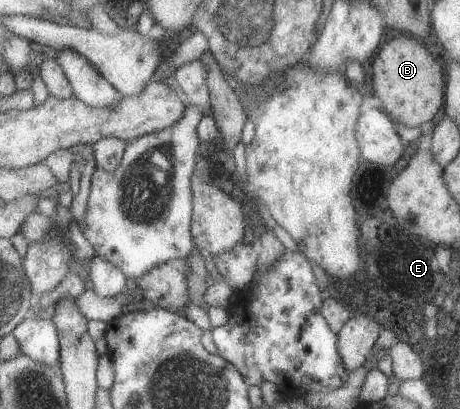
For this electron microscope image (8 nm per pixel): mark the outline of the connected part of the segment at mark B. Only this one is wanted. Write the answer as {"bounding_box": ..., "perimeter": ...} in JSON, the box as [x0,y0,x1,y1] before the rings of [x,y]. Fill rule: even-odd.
{"bounding_box":[367,34,444,128],"perimeter":[[[392,34],[391,40],[382,44],[380,49],[376,50],[373,58],[370,60],[371,80],[367,86],[369,93],[375,94],[382,103],[382,108],[386,110],[387,115],[392,121],[402,124],[406,128],[414,126],[427,127],[436,112],[443,105],[444,74],[440,66],[432,59],[424,48],[420,40],[406,34]]]}

